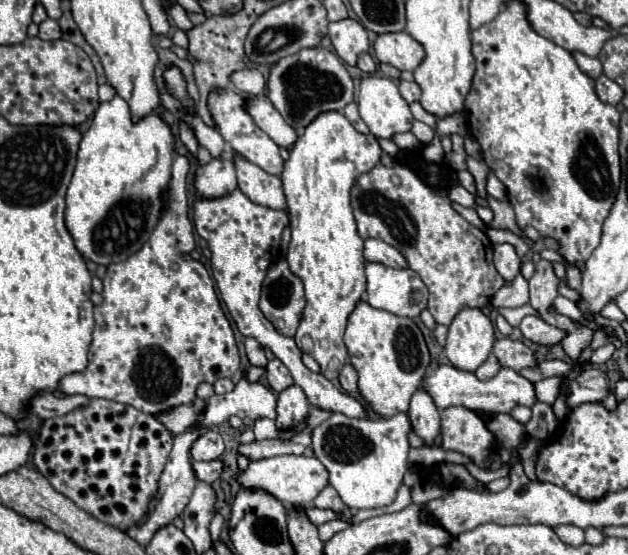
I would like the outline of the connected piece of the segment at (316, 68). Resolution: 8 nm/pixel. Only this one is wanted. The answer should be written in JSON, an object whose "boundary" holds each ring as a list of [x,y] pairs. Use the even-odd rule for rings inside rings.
{"boundary":[[[304,48],[294,56],[278,60],[270,68],[268,98],[282,114],[282,118],[302,134],[304,128],[320,114],[328,110],[344,110],[354,100],[354,84],[344,62],[326,48]]]}

